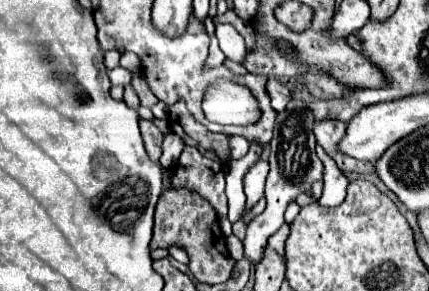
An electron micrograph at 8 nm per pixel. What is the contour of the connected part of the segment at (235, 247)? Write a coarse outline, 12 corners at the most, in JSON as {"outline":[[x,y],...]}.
{"outline":[[234,234],[226,238],[235,261],[243,259],[243,242]]}

